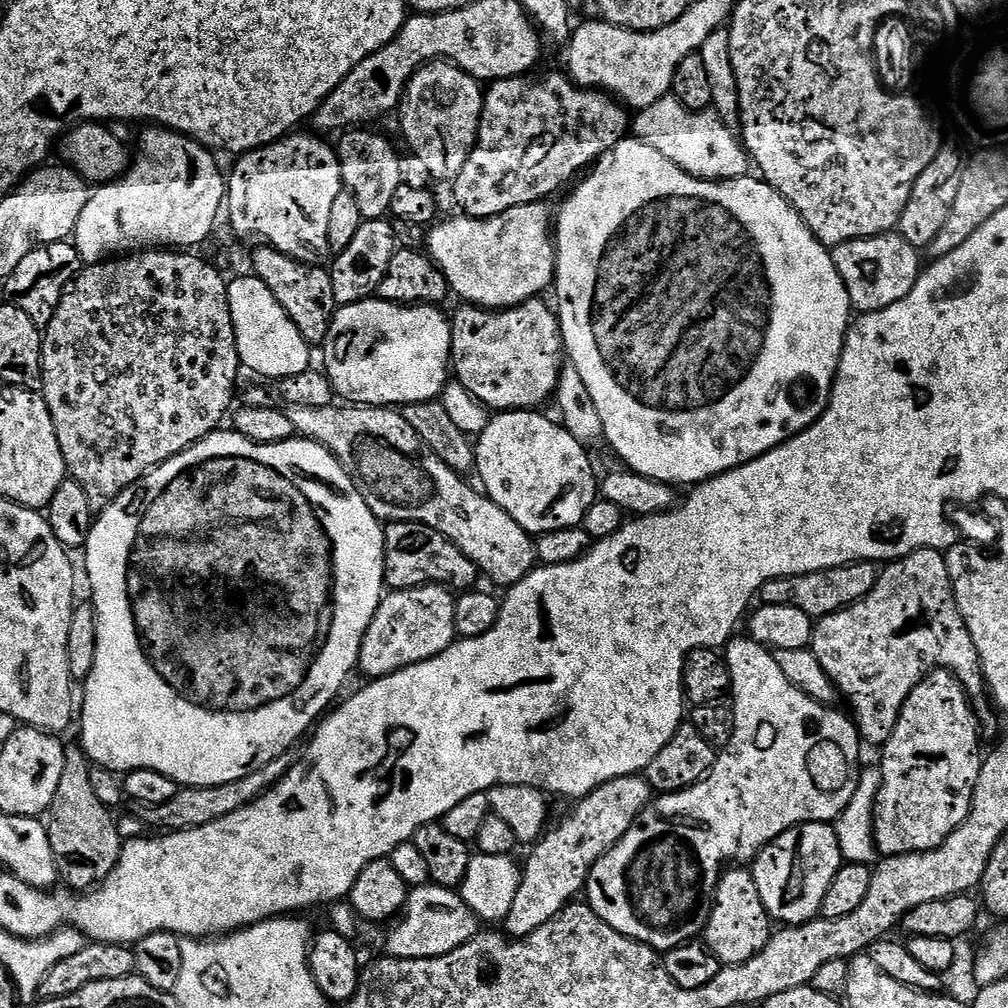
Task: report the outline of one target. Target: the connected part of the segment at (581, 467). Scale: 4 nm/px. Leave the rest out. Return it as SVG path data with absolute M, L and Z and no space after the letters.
M521 410L493 415L474 444L474 472L475 475L480 475L480 480L484 483L483 491L529 534L581 527L586 518L586 510L590 510L592 503L598 499L598 475L592 469L592 460L588 457L589 449L577 442L565 430L563 423L555 419L547 420L546 417L539 416L540 414L536 410Z

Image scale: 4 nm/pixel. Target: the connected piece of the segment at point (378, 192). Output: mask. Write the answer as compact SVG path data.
M357 126L345 131L340 140L340 144L335 145L336 156L340 159L340 173L344 179L343 187L358 201L358 210L362 210L365 220L385 219L392 211L394 194L400 184L405 183L404 168L400 165L400 156L396 153L396 148L380 132L368 132L367 127Z

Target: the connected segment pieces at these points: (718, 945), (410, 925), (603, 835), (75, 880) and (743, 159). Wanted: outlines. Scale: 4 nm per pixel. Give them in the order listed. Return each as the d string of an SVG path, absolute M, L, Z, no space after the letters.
M744 866L729 867L716 888L712 913L702 933L703 943L720 959L721 965L741 964L750 962L768 945L773 931L774 921L758 894L751 871Z
M429 882L420 887L413 887L409 891L408 902L404 905L403 913L392 926L393 928L384 936L383 951L394 958L417 960L418 958L438 958L442 954L450 954L458 950L458 946L466 946L466 942L473 940L476 933L481 931L482 921L474 914L474 910L470 910L470 906L464 901L459 891Z
M643 775L623 776L617 780L606 782L598 786L589 796L583 797L580 804L556 829L545 831L543 837L536 841L532 852L528 856L528 861L523 861L522 875L518 894L514 898L514 906L510 908L510 914L502 921L502 928L509 937L519 938L534 934L546 922L550 922L555 916L559 916L569 904L577 899L576 896L585 891L588 876L592 872L593 866L616 845L617 842L630 830L630 826L635 824L641 812L652 803L654 793L652 787L648 785Z
M79 743L64 744L64 765L62 779L58 781L58 794L46 813L46 823L50 834L50 846L54 846L54 858L60 871L60 880L72 890L91 890L104 883L120 860L122 839L118 834L117 817L113 809L108 808L94 795L90 783L93 765Z
M670 94L654 102L649 108L639 109L631 121L630 132L635 139L641 140L646 146L654 146L658 154L670 158L674 166L686 170L691 176L697 176L700 180L737 180L740 176L749 175L750 157L741 137L733 129L727 128L715 111L687 112Z

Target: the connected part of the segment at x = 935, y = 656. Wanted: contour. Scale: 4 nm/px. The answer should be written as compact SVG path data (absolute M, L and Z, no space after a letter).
M923 548L912 552L902 560L891 561L885 568L888 569L885 572L883 569L877 575L874 590L870 590L866 598L851 604L849 608L843 608L841 612L819 617L812 629L810 651L814 654L814 658L818 658L822 670L826 670L837 693L843 699L844 696L848 699L861 741L865 745L884 745L890 738L890 734L894 734L894 726L898 722L902 706L906 698L910 698L914 686L918 686L929 672L943 668L956 674L957 680L968 693L976 709L981 725L985 729L994 727L997 713L989 697L985 695L984 673L981 671L980 659L977 658L974 650L974 642L965 634L966 629L959 615L936 616L936 608L932 605L936 596L942 595L943 592L945 595L950 588L944 552L935 548Z

